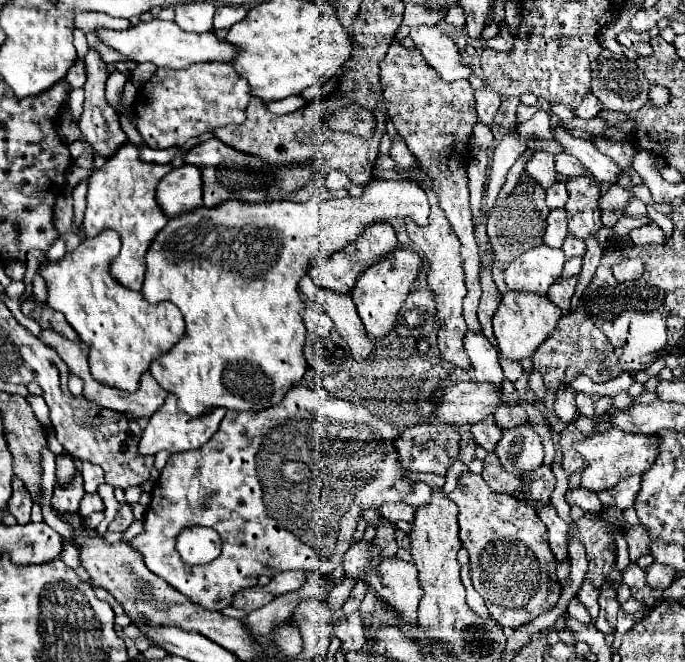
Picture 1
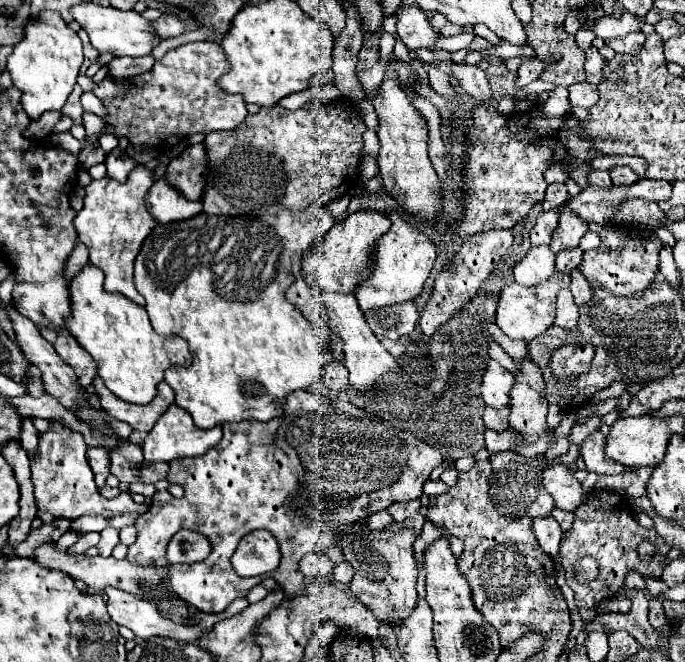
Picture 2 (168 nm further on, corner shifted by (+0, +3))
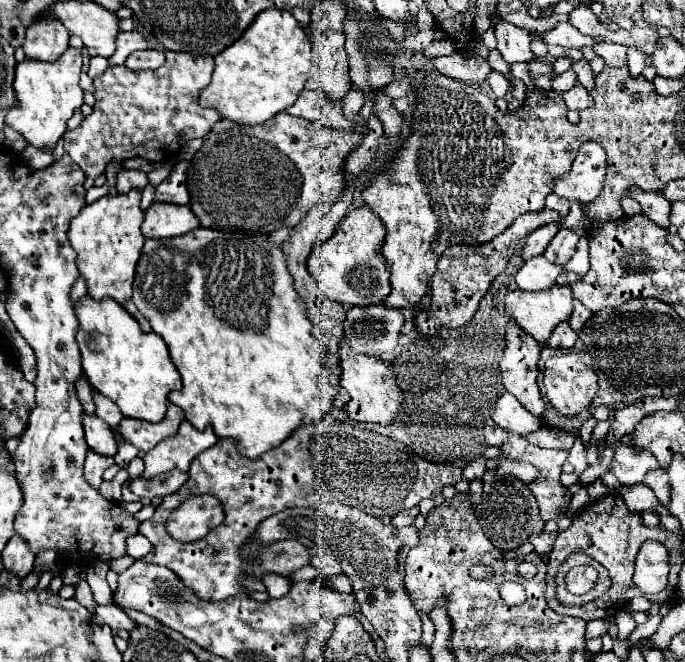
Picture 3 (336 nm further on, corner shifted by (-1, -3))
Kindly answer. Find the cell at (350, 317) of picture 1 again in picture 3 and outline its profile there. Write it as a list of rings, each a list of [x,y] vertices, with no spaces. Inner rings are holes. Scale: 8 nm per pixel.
[[[343,338],[343,345],[340,345],[340,368],[341,386],[351,394],[351,402],[347,404],[347,416],[353,422],[363,422],[363,424],[381,424],[389,426],[393,424],[397,412],[399,412],[399,394],[401,388],[397,386],[395,380],[395,370],[387,366],[385,362],[377,358],[367,358],[364,354],[349,354],[347,340]]]

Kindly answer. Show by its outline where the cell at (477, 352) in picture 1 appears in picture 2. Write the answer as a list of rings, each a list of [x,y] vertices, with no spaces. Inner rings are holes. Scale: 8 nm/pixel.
[[[494,358],[484,364],[482,374],[482,398],[492,408],[504,408],[510,404],[510,390],[514,386],[514,376],[502,368]]]

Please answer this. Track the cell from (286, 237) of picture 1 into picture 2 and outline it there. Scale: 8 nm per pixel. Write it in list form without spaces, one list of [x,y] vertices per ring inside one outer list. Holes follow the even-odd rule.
[[[318,208],[310,214],[308,222],[302,222],[300,216],[302,214],[294,210],[260,218],[206,216],[202,212],[184,222],[156,226],[136,256],[134,282],[136,290],[145,298],[152,327],[164,336],[178,334],[190,344],[192,364],[168,368],[164,380],[172,386],[176,404],[190,412],[198,428],[212,428],[238,420],[266,422],[280,412],[288,392],[306,390],[322,378],[322,366],[308,360],[304,348],[304,334],[310,330],[310,324],[286,302],[284,290],[294,282],[292,256],[300,256],[300,262],[304,262],[304,252],[310,252],[316,246],[316,242],[334,226],[336,218],[328,208]],[[224,292],[234,292],[234,296],[226,298],[222,296]],[[250,292],[256,294],[250,296]]]

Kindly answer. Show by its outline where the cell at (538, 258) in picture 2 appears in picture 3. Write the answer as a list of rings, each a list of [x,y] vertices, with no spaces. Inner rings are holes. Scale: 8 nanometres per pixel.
[[[535,256],[521,266],[521,270],[515,274],[515,282],[521,290],[539,292],[539,290],[547,290],[549,286],[553,286],[555,278],[561,272],[563,268],[557,264],[551,264],[545,256]]]

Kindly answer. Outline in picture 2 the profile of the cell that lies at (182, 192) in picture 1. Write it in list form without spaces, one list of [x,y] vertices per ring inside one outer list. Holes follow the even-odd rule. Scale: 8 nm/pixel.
[[[164,176],[158,178],[154,182],[154,186],[148,190],[148,194],[146,194],[146,206],[148,206],[148,212],[160,224],[188,220],[188,218],[192,218],[192,216],[196,216],[196,214],[202,212],[202,204],[200,202],[184,200],[184,196],[180,196],[180,192],[176,192],[166,182]]]

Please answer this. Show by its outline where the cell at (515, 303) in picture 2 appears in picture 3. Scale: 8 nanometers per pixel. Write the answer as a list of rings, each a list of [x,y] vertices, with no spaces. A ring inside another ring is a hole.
[[[551,286],[545,292],[515,290],[507,294],[507,316],[513,318],[527,334],[545,344],[557,324],[573,312],[573,290],[569,286]]]

